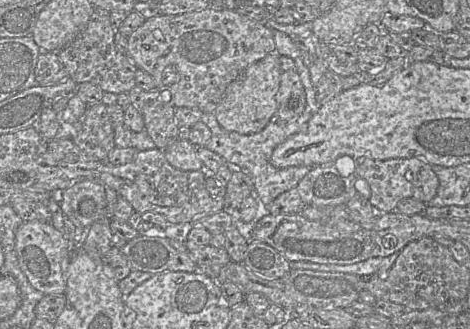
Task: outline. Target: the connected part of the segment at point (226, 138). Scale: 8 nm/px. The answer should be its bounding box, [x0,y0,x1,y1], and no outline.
[200,30,320,207]

